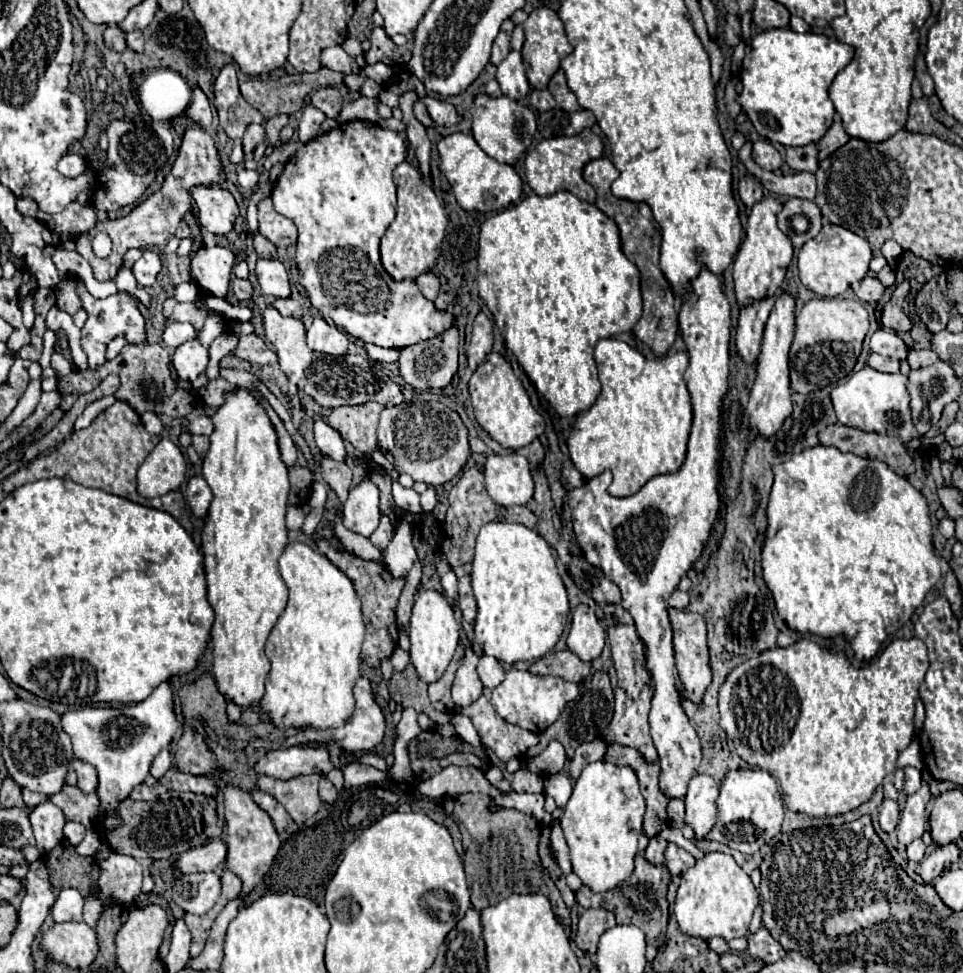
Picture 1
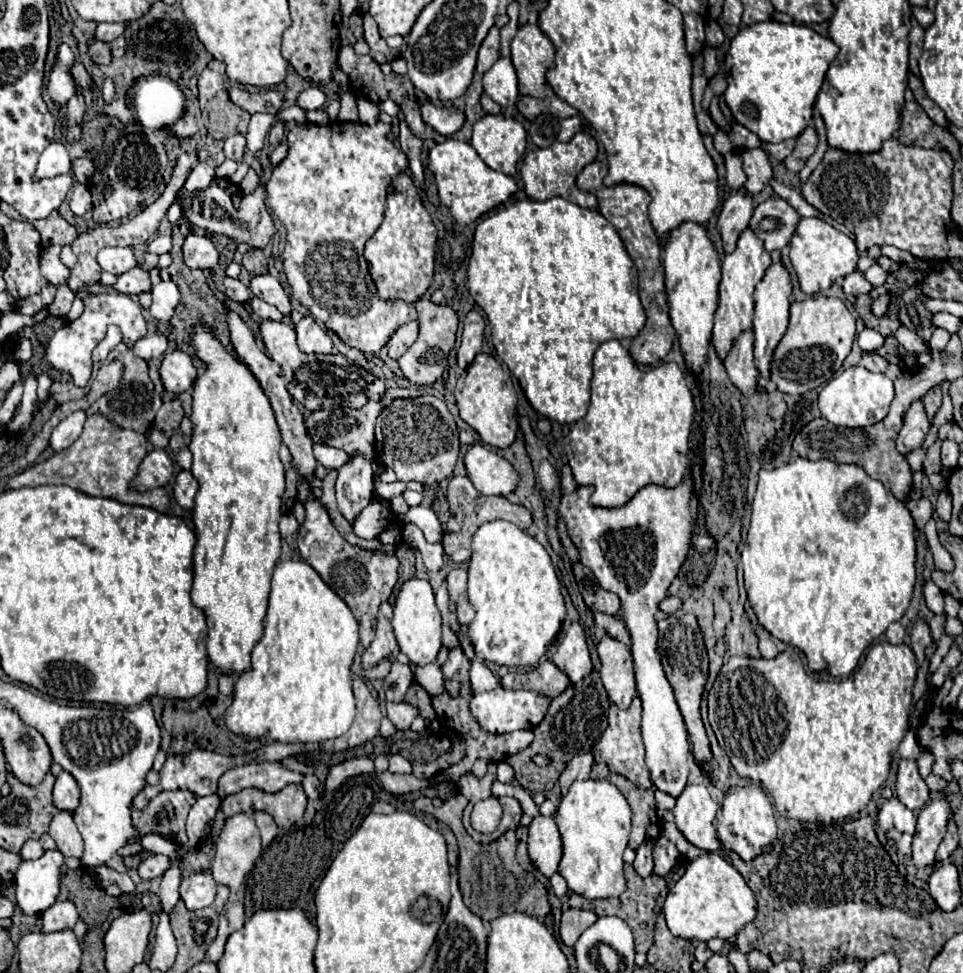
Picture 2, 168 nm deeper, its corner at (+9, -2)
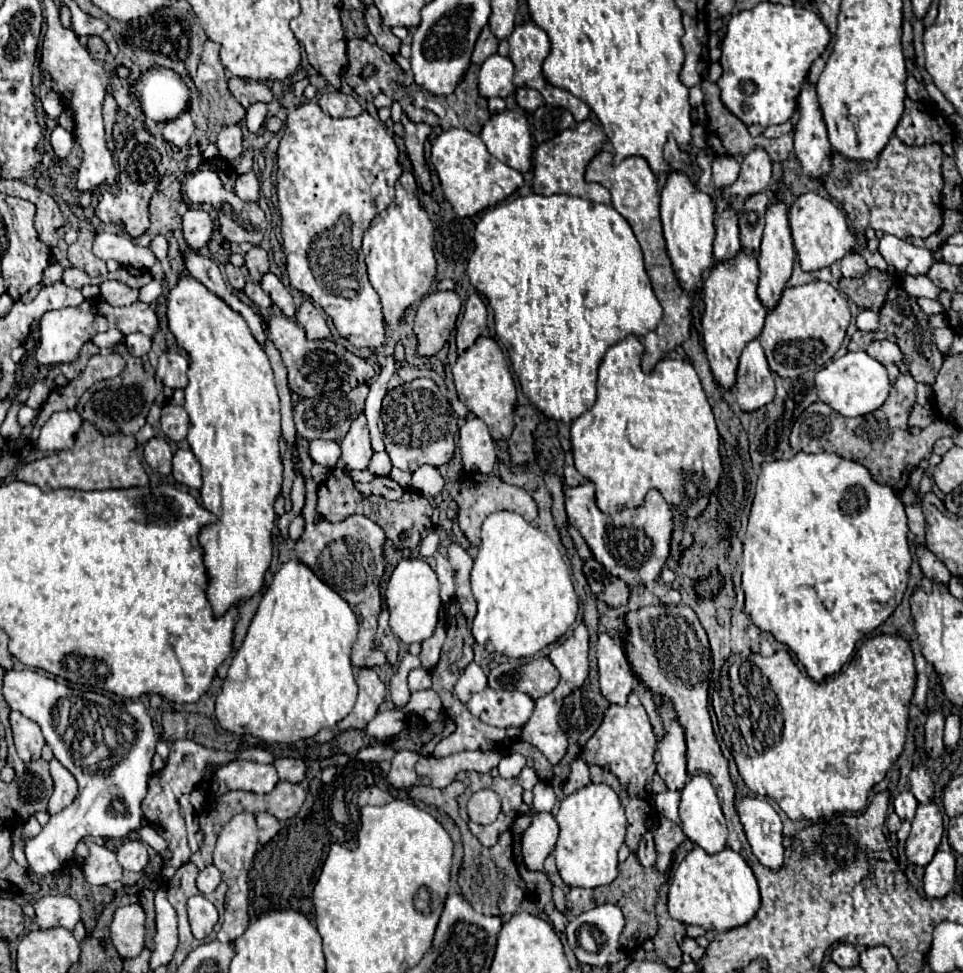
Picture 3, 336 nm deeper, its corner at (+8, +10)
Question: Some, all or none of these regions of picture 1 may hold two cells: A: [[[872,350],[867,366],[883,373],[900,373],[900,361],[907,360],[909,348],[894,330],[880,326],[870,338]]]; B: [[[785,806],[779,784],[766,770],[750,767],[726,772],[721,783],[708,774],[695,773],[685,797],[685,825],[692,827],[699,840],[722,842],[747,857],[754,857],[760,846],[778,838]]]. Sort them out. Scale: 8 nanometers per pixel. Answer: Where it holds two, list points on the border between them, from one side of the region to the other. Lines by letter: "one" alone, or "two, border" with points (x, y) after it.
A: two, border (872, 353), (887, 355), (899, 361)
B: two, border (720, 784), (714, 803), (716, 808), (715, 821), (709, 831), (699, 839)

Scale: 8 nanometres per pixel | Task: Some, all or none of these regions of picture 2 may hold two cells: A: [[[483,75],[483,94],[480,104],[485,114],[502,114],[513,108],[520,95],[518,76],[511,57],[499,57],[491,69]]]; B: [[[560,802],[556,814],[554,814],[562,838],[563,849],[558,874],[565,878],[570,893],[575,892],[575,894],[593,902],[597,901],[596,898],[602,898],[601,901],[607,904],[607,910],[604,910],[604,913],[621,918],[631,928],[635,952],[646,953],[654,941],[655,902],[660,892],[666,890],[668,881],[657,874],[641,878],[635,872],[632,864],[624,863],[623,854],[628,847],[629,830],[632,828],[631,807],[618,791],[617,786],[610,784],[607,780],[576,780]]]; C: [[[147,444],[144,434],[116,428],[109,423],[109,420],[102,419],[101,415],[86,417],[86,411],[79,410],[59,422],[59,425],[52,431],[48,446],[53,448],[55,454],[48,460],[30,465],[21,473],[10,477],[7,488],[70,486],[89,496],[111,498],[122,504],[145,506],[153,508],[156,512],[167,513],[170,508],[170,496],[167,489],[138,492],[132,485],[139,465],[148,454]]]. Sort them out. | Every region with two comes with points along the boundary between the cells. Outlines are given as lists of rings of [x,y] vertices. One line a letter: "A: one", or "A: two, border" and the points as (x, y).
A: two, border (484, 93), (495, 101), (506, 110)
B: two, border (624, 863), (624, 889), (620, 894), (603, 900)
C: two, border (86, 417), (78, 436), (67, 447), (55, 453)

